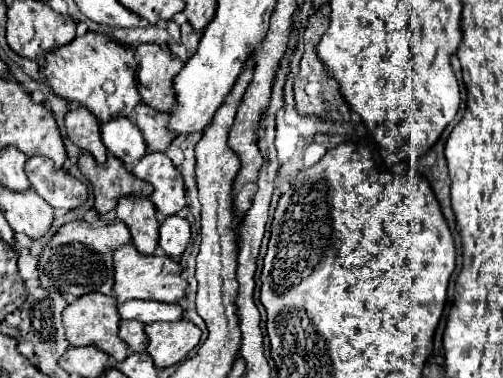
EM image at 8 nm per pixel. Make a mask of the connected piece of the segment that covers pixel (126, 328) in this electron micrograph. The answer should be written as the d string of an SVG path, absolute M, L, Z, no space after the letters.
M121 321L119 323L119 337L125 341L131 353L139 353L147 349L147 337L143 333L143 325L139 321Z

